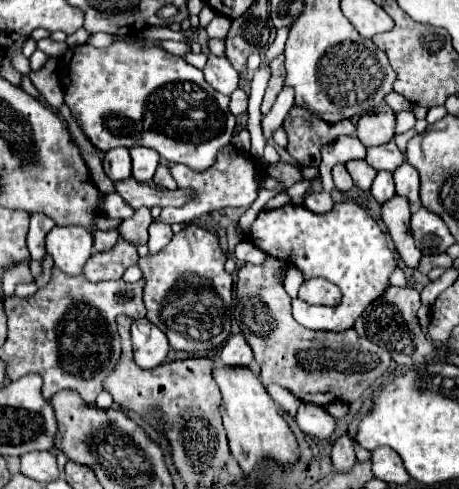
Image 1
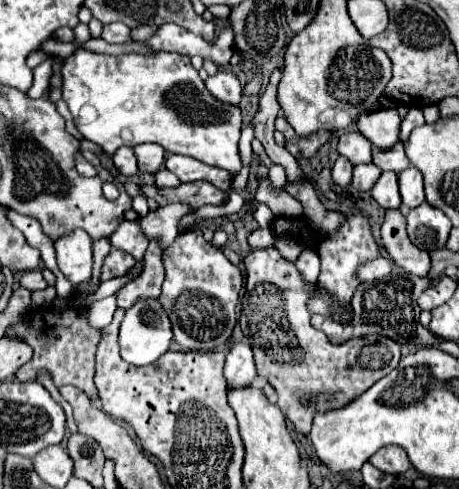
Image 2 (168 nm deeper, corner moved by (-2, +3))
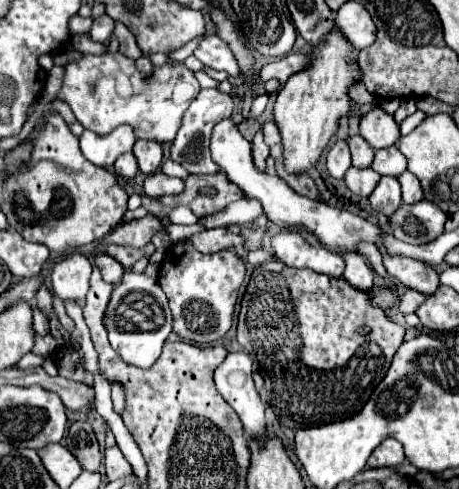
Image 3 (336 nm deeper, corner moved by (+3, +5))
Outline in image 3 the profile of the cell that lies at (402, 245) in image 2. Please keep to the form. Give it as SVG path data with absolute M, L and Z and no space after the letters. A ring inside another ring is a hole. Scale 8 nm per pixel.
M374 243L384 259L384 267L386 271L400 281L402 285L406 285L408 289L416 289L420 293L428 293L432 295L440 281L438 281L438 273L434 267L430 267L428 263L422 263L418 259L406 259L406 257L398 257L398 255L386 255L386 251L382 251L382 243Z

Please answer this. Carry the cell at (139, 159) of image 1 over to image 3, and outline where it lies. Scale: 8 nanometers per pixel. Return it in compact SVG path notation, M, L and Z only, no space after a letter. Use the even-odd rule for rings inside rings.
M136 141L134 143L134 155L138 159L138 167L142 173L150 175L154 171L158 171L160 163L162 163L162 147L156 141Z

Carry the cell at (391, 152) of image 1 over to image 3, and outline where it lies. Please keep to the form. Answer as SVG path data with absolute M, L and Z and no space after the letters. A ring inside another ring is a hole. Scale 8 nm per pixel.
M396 145L376 151L376 157L372 161L372 169L380 175L392 175L398 177L406 169L406 157L400 153Z

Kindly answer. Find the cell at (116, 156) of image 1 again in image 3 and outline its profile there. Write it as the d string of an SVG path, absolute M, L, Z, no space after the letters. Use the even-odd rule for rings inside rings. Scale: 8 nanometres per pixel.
M126 153L126 155L120 155L114 163L114 171L122 177L134 177L138 173L138 163L136 163L136 157L132 153Z

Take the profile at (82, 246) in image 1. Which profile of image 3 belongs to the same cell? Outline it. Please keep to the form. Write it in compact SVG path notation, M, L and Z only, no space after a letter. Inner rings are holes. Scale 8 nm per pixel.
M70 253L52 267L52 291L60 299L82 301L88 291L92 265L84 253Z

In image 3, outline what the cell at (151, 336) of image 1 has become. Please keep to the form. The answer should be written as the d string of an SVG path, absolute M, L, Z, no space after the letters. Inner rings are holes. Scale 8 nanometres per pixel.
M124 273L122 283L114 289L112 299L106 309L104 325L108 329L108 339L112 349L134 367L152 367L160 357L162 345L172 331L172 313L168 307L168 299L158 285L158 279L150 279L144 273ZM136 307L136 309L134 309ZM130 323L130 325L128 325ZM132 327L134 331L128 331Z

